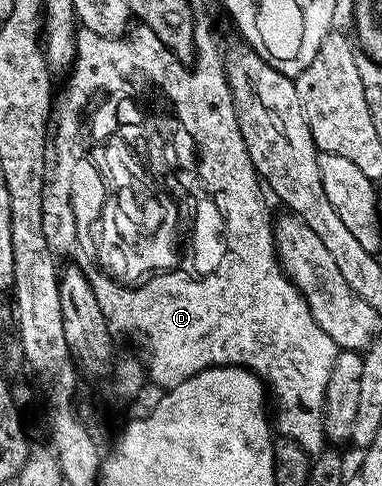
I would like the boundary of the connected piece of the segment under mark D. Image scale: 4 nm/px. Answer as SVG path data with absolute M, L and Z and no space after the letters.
M199 17L194 25L194 47L196 51L196 59L200 61L200 68L192 68L189 72L183 70L166 70L166 74L162 74L162 78L166 78L167 82L163 85L169 93L172 94L175 105L178 107L178 113L181 121L184 123L186 130L186 139L182 143L188 150L198 150L198 154L204 154L204 161L207 165L205 170L186 170L186 182L181 193L188 196L191 192L195 193L202 180L206 178L206 183L211 184L212 181L217 183L220 200L218 205L221 206L223 218L226 221L227 234L227 254L224 260L220 261L220 266L214 272L206 277L189 276L190 278L181 278L178 272L158 272L153 276L147 277L138 286L134 284L126 284L130 286L121 286L118 282L105 282L102 274L98 270L91 269L89 271L90 283L92 284L92 292L96 292L96 301L100 303L100 312L104 312L106 323L110 325L111 331L115 335L118 334L139 334L142 337L142 350L146 353L144 357L144 370L156 385L161 388L169 388L180 385L184 380L188 380L192 376L196 376L201 370L207 370L213 366L242 366L246 370L252 370L263 383L268 387L269 393L272 395L272 418L276 423L276 430L281 437L296 440L296 444L300 444L300 448L304 448L304 452L311 456L319 454L324 449L324 407L326 404L326 389L328 388L328 378L334 367L333 361L326 360L322 362L322 342L324 344L330 342L328 332L324 332L324 328L320 328L320 324L316 322L312 312L302 293L295 288L294 282L282 271L282 263L278 260L278 249L274 246L274 222L272 214L270 218L270 210L266 207L266 198L262 195L264 191L263 183L258 177L257 170L254 169L252 160L248 156L248 148L244 142L244 136L240 131L239 118L236 116L235 101L232 100L232 88L228 84L226 74L225 51L221 50L221 38L216 35L212 26L212 22L208 18Z

